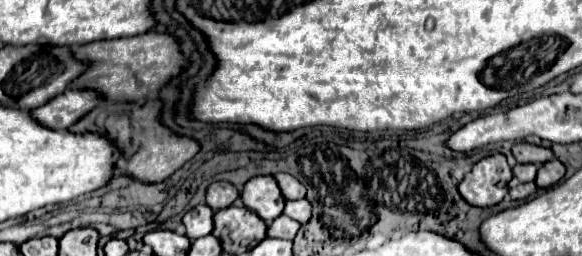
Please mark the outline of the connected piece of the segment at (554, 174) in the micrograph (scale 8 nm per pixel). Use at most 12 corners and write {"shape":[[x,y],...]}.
{"shape":[[549,160],[537,170],[535,184],[549,188],[565,174],[559,160]]}

